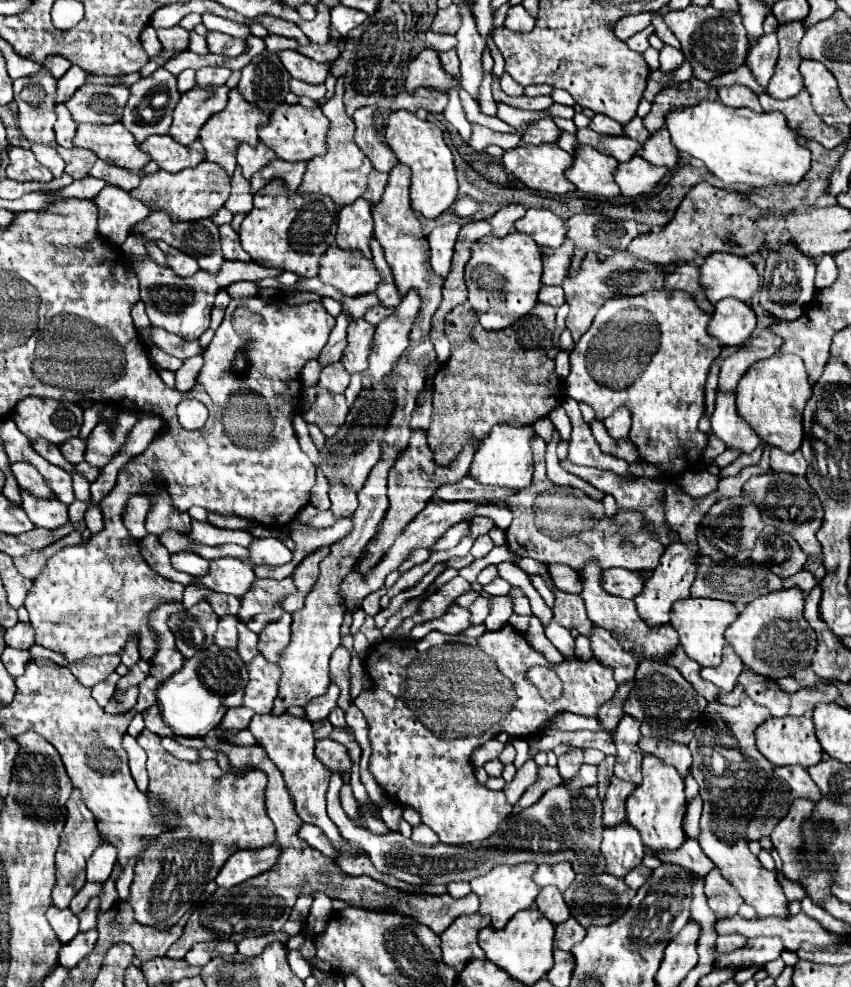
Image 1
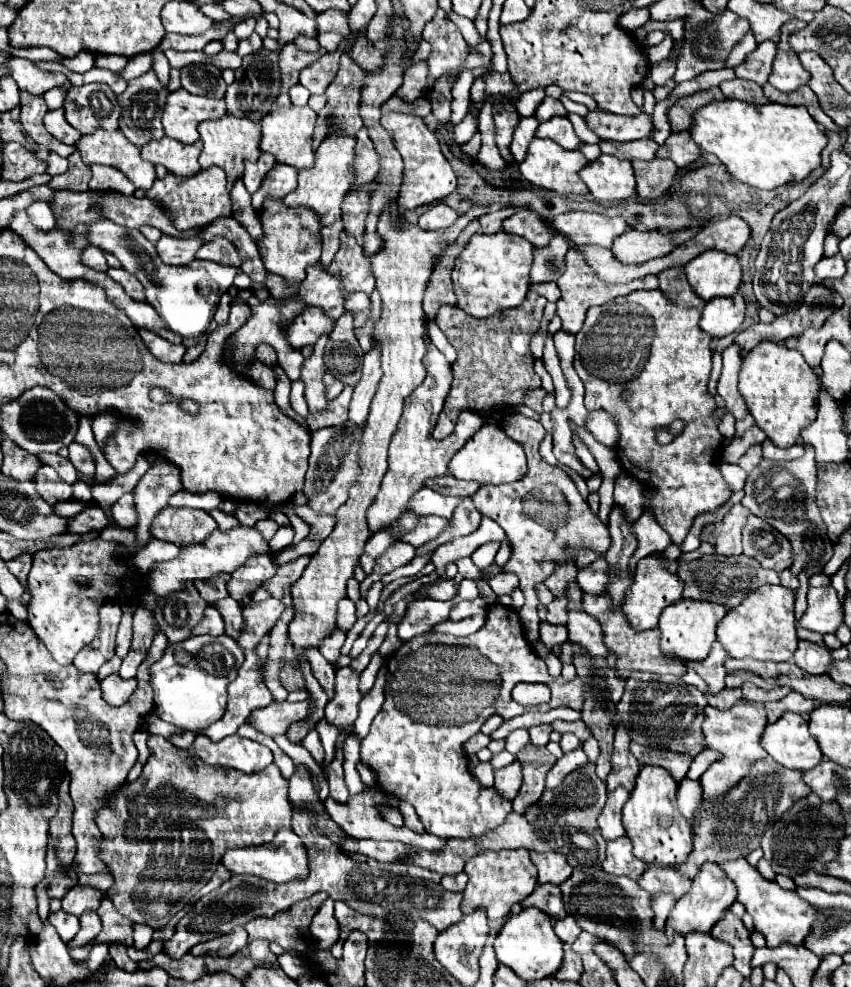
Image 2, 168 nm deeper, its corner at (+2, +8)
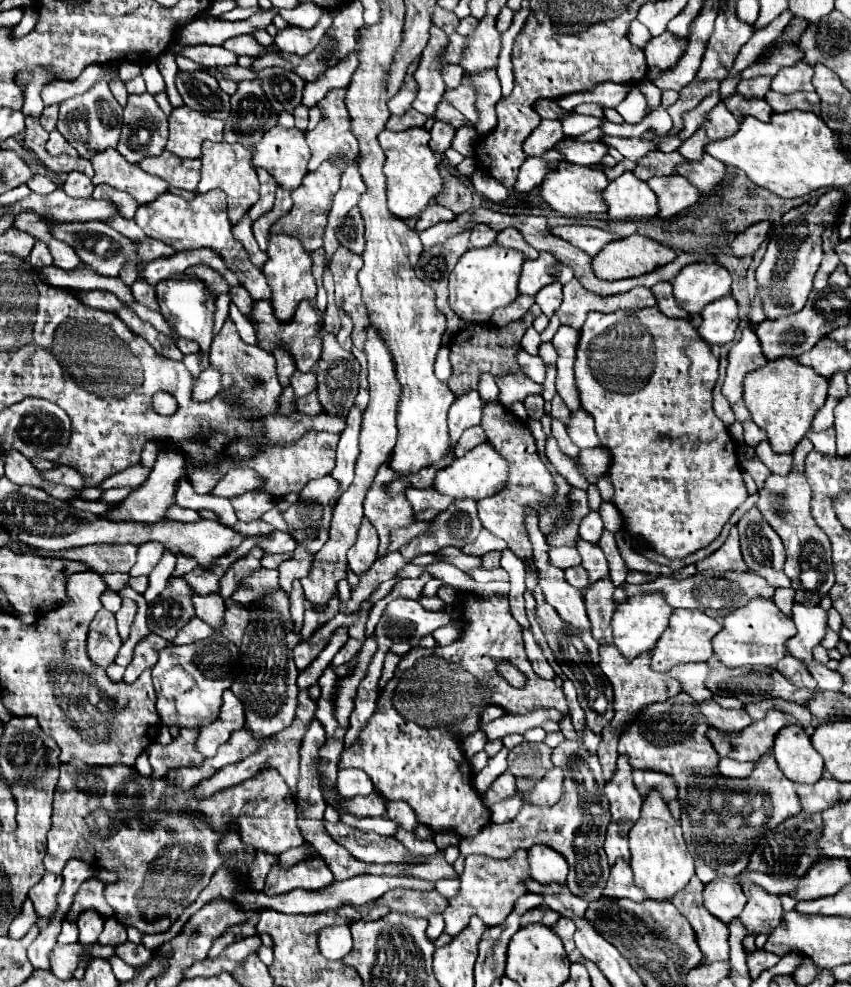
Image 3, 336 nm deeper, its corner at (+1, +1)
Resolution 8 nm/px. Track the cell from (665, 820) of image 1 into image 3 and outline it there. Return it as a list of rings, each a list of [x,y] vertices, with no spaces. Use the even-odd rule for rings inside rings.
[[[652,790],[642,804],[642,814],[638,822],[630,830],[630,852],[632,852],[632,872],[636,886],[644,892],[648,900],[672,900],[678,890],[686,886],[686,882],[694,876],[694,858],[686,848],[686,840],[680,830],[680,822],[676,822],[662,800],[662,796]]]

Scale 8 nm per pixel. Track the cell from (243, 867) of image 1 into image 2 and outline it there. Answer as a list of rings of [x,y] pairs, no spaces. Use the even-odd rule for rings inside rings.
[[[280,829],[271,845],[229,849],[223,855],[221,863],[229,869],[231,875],[255,875],[259,879],[267,879],[267,881],[273,881],[273,883],[287,883],[287,881],[293,881],[293,879],[305,879],[305,875],[309,873],[305,847],[303,847],[301,839],[289,829]]]

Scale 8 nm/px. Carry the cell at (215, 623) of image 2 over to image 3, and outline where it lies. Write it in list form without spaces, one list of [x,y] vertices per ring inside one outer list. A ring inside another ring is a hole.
[[[192,618],[172,640],[172,644],[192,644],[198,640],[204,640],[208,636],[214,634],[212,626],[206,626],[206,622],[202,622],[200,618]]]

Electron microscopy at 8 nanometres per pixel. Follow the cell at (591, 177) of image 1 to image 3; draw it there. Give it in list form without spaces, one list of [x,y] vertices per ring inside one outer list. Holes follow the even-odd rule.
[[[624,172],[620,178],[612,180],[602,196],[608,204],[610,220],[636,220],[658,216],[656,194],[632,172]]]

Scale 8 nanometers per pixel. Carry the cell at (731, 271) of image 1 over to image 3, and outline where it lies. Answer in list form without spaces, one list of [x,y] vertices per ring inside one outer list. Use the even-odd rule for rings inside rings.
[[[692,262],[672,280],[674,298],[688,314],[700,314],[706,304],[728,296],[730,284],[730,272],[716,262]]]

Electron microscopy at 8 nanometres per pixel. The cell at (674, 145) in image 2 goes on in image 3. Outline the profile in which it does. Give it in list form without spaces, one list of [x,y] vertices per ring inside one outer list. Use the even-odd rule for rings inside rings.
[[[704,154],[698,162],[686,162],[678,166],[678,174],[684,176],[702,194],[710,194],[726,176],[726,164],[718,162],[710,154]]]

